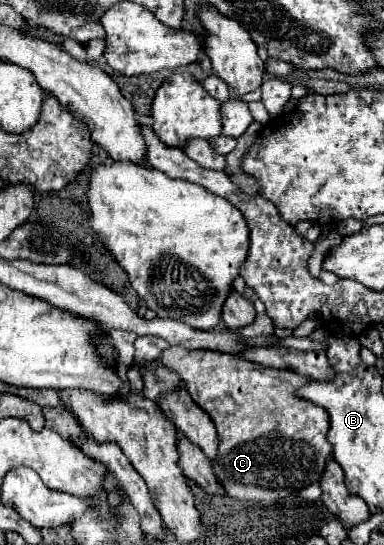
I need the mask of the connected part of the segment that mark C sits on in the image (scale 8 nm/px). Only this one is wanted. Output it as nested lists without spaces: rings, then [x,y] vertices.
[[[182,345],[164,349],[162,365],[180,375],[194,403],[214,421],[218,429],[218,455],[212,459],[212,469],[228,497],[244,501],[274,501],[294,495],[322,477],[326,457],[332,453],[332,445],[326,439],[330,417],[322,407],[296,397],[296,391],[310,379],[300,377],[288,369],[266,369],[230,353],[186,349]]]

